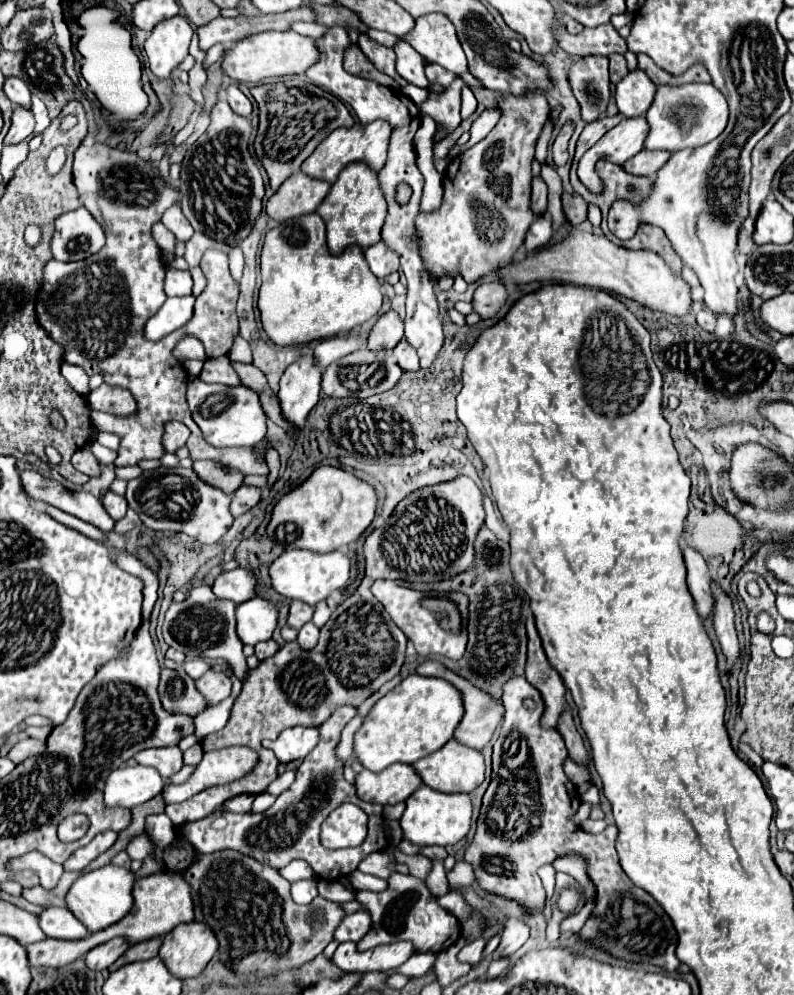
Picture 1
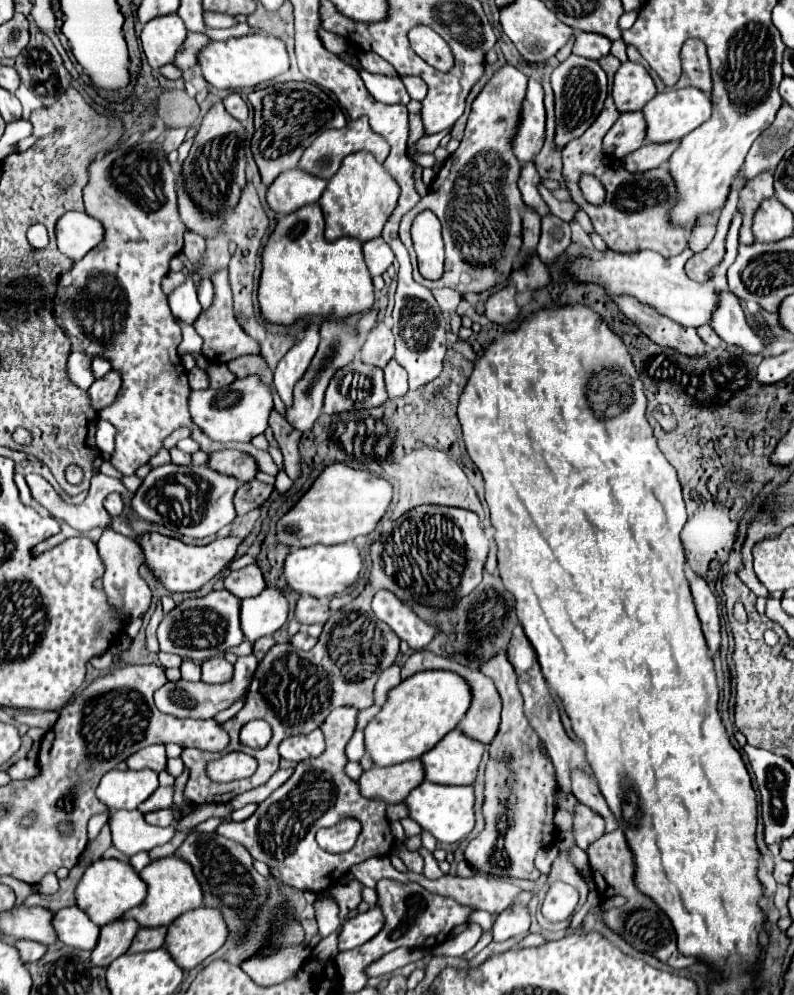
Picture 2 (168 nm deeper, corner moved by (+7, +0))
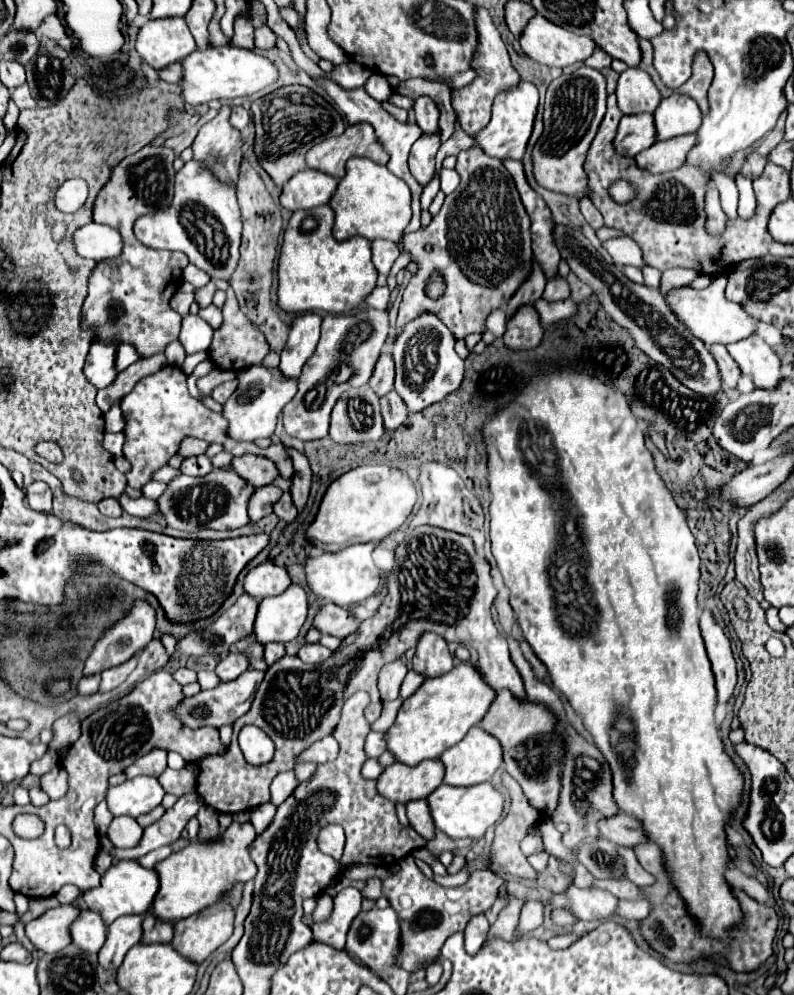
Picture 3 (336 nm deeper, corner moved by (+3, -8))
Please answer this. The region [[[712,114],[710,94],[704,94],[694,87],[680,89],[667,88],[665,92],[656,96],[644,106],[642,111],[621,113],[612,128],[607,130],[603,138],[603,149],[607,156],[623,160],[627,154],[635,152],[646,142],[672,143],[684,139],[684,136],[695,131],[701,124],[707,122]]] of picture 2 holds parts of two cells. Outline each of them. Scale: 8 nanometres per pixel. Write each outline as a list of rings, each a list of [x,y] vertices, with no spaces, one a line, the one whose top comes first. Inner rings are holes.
[[[694,87],[680,89],[667,88],[665,92],[656,93],[656,96],[642,109],[647,122],[646,142],[672,143],[684,139],[684,136],[695,131],[701,124],[707,122],[712,114],[710,94],[704,94]]]
[[[642,111],[621,113],[603,138],[607,156],[623,160],[646,143],[647,122]]]

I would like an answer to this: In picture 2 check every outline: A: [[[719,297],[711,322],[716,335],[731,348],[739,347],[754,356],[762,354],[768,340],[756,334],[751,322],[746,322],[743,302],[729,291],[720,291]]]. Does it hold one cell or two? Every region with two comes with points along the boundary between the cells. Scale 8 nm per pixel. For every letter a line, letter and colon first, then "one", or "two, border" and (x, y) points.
A: one

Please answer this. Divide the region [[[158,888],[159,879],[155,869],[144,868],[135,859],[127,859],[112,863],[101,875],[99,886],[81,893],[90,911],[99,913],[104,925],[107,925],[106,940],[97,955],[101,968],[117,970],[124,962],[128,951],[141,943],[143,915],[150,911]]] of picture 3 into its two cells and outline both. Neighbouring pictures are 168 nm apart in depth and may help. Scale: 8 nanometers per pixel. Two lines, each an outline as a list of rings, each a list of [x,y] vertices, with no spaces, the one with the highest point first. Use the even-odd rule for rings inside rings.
[[[119,860],[101,875],[100,884],[81,893],[86,906],[99,913],[104,925],[109,925],[126,915],[145,915],[151,909],[155,894],[158,892],[159,879],[155,869],[147,869],[136,860]]]
[[[126,915],[107,925],[106,940],[97,955],[98,964],[106,970],[117,970],[128,951],[141,943],[143,915]]]

